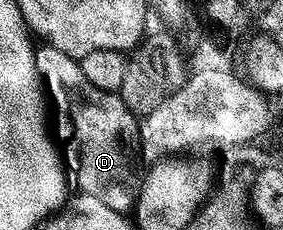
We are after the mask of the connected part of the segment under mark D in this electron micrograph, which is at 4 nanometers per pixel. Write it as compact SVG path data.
M42 43L34 49L34 66L39 77L54 92L54 97L66 108L70 116L70 138L64 145L64 165L69 176L79 186L81 192L94 195L108 207L118 213L125 214L133 210L136 204L136 177L134 181L134 155L136 159L136 134L139 122L133 113L121 101L117 92L106 92L89 84L82 74L81 64L75 58L64 55L64 51L56 51L56 47Z

